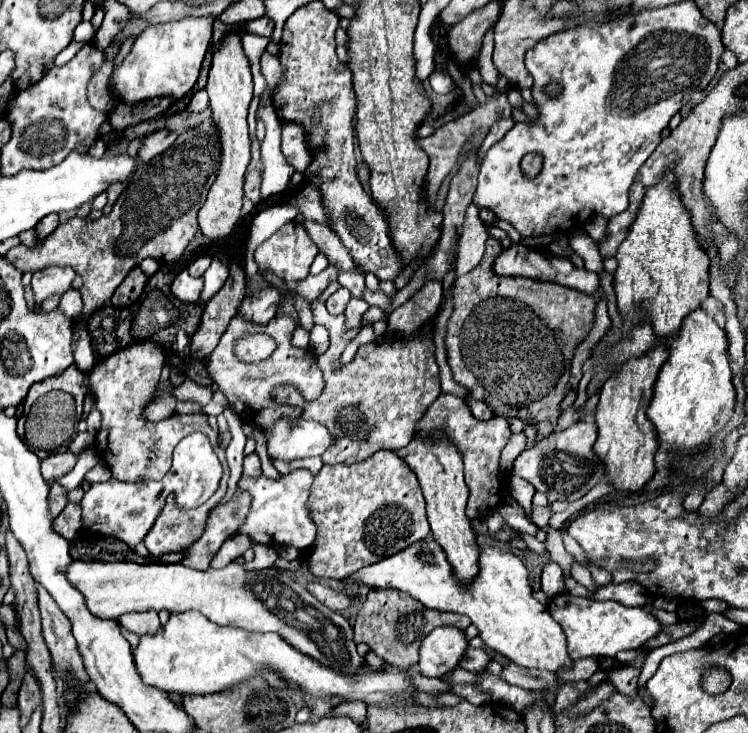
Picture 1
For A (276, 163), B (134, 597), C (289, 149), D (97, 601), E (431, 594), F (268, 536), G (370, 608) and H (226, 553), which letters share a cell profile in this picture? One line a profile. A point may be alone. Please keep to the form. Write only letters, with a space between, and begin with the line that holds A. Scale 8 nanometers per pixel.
A
B D
C
E
F
G
H

